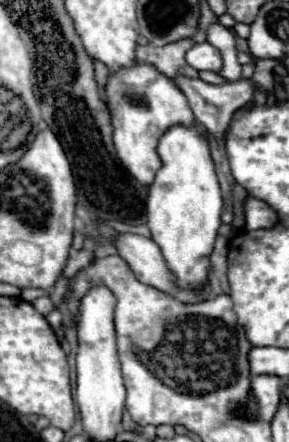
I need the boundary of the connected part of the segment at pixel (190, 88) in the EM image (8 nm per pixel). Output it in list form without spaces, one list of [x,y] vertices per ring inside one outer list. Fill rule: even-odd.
[[[176,73],[172,77],[172,81],[176,83],[176,87],[188,97],[188,103],[190,103],[190,109],[194,113],[194,119],[196,123],[204,125],[208,131],[210,131],[210,151],[212,151],[212,159],[216,163],[216,173],[218,173],[218,179],[220,179],[220,187],[222,187],[222,197],[224,197],[224,213],[222,213],[222,221],[224,223],[232,223],[232,185],[234,185],[234,177],[230,173],[230,167],[228,167],[228,157],[226,157],[226,151],[224,151],[224,141],[222,141],[222,135],[232,119],[232,115],[244,107],[246,103],[252,101],[252,97],[256,95],[258,87],[252,79],[240,79],[240,81],[234,81],[234,83],[224,83],[224,85],[210,85],[210,83],[204,83],[202,79],[190,79],[190,77],[184,77],[180,73]]]

